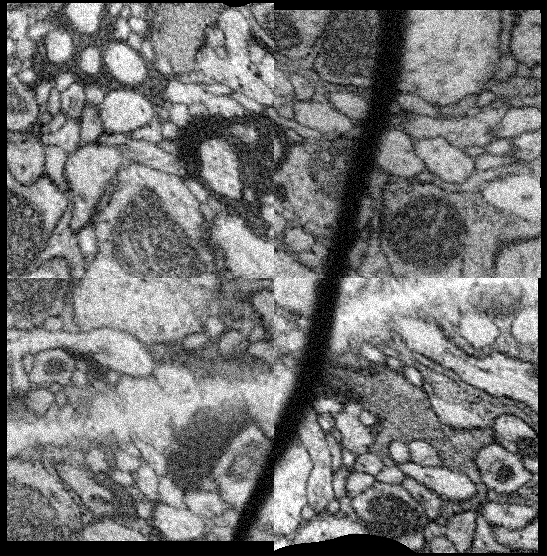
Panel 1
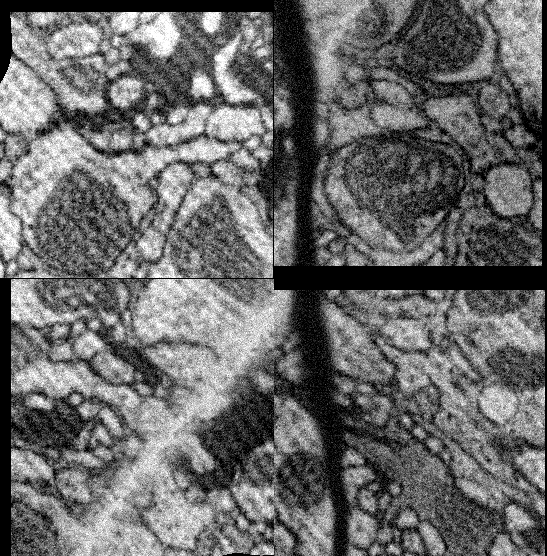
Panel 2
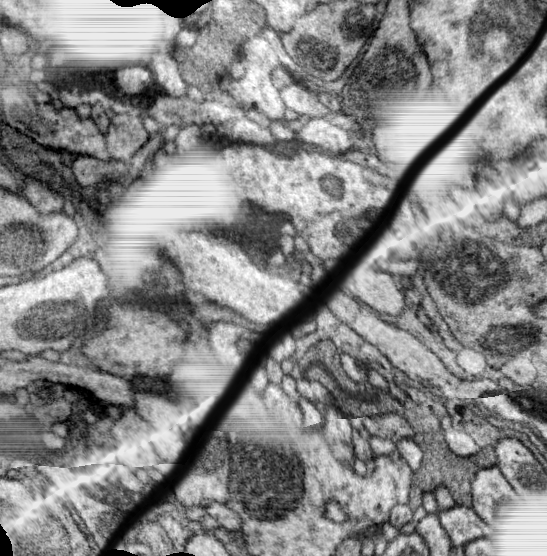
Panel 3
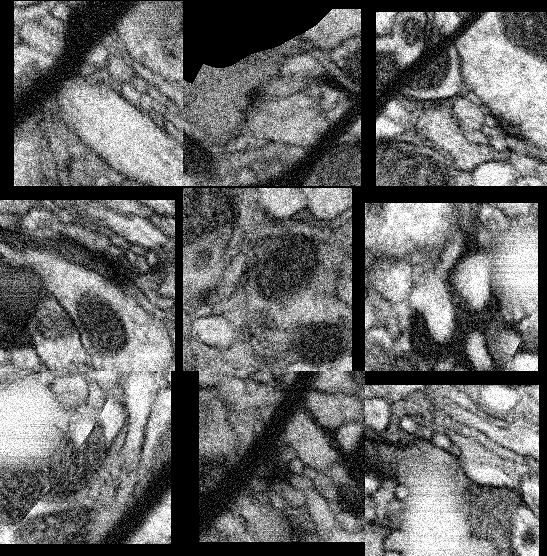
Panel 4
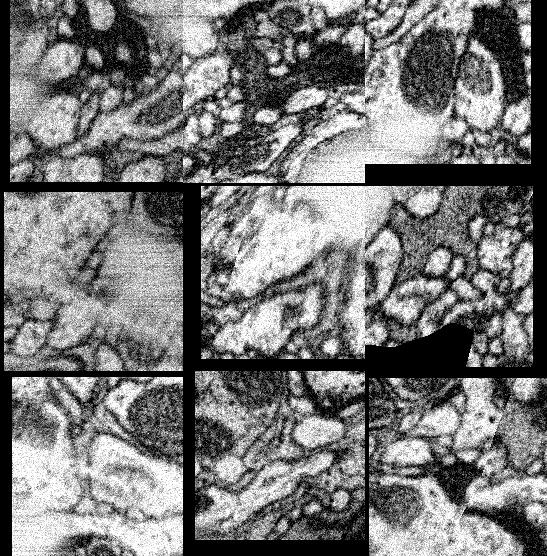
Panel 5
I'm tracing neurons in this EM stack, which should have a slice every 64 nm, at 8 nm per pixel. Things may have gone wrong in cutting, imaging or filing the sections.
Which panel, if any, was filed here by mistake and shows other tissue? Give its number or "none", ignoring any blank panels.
none

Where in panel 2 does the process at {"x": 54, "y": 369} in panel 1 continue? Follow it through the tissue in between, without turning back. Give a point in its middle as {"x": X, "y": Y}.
{"x": 111, "y": 365}

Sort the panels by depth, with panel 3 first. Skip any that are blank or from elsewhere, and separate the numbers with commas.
3, 5, 1, 4, 2

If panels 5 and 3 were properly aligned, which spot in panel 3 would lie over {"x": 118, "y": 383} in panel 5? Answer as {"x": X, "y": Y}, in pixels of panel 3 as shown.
{"x": 68, "y": 209}

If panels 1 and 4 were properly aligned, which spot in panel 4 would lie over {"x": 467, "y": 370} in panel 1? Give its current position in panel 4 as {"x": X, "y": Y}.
{"x": 492, "y": 430}

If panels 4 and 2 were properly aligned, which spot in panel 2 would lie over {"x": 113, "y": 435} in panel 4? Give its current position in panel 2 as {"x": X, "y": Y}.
{"x": 138, "y": 216}

